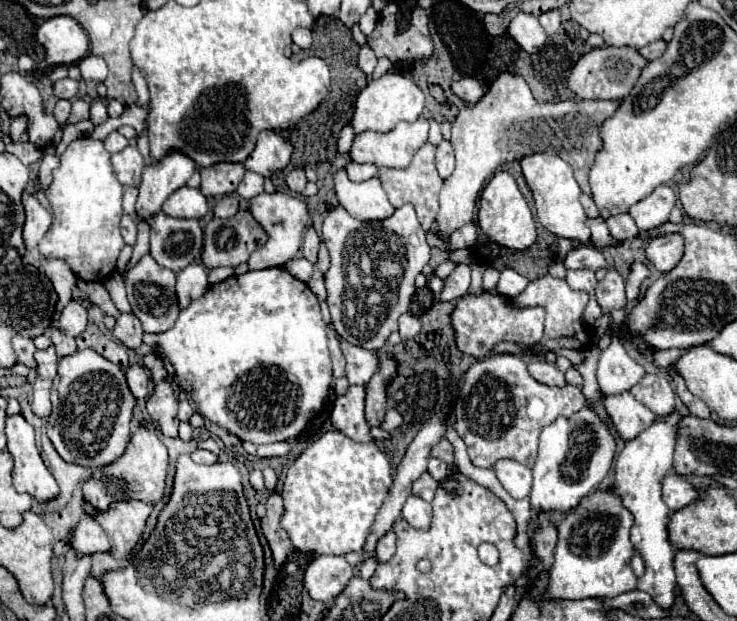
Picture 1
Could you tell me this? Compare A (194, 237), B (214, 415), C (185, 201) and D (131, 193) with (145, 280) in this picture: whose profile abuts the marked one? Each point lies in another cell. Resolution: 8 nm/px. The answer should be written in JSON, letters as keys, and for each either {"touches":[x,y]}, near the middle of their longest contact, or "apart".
{"A":{"touches":[160,264]},"B":{"touches":[167,329]},"C":"apart","D":"apart"}

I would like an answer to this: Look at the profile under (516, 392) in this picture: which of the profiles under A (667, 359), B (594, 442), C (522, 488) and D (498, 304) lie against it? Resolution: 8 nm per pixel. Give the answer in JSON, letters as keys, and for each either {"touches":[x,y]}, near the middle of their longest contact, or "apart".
{"A":"apart","B":{"touches":[550,424]},"C":{"touches":[513,460]},"D":{"touches":[483,357]}}

